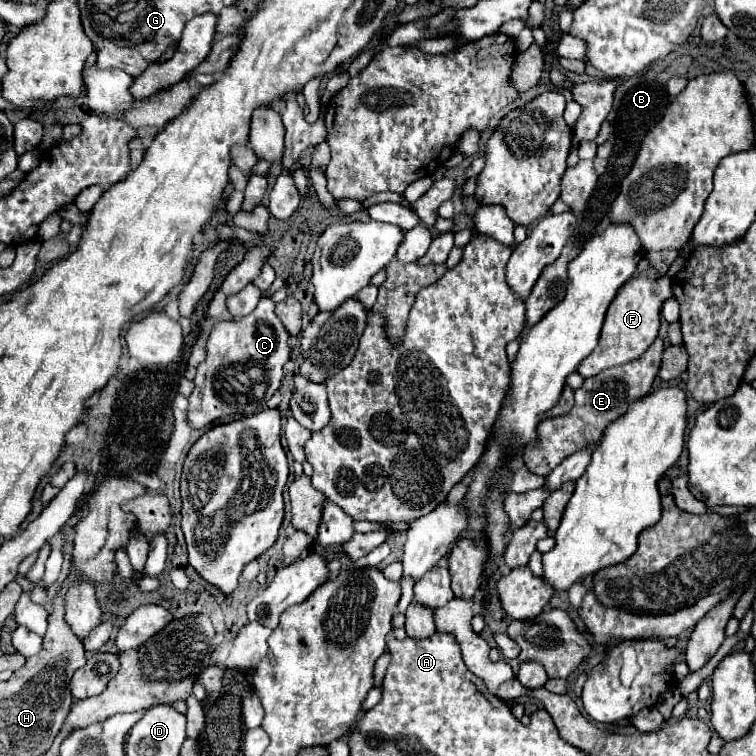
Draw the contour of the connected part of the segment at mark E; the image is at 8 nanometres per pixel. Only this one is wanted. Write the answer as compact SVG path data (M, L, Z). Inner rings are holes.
M657 338L653 342L653 346L649 346L649 350L645 350L645 354L641 358L637 358L625 366L615 366L615 368L603 370L601 374L597 374L593 378L587 378L583 382L583 388L575 390L575 406L567 416L545 418L541 422L541 426L537 428L539 438L541 438L541 446L533 446L533 450L525 450L525 454L523 454L525 466L535 474L547 476L567 456L581 450L585 444L601 440L605 428L611 422L619 420L635 400L641 400L643 396L649 394L651 384L653 384L653 380L659 372L659 366L661 366L663 350L665 350L663 340Z

